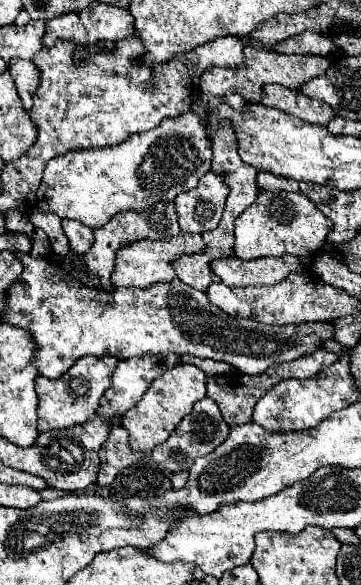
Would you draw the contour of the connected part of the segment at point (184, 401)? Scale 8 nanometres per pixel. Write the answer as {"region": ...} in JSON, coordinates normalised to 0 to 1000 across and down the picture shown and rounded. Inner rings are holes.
{"region":[[[499,621],[465,638],[443,641],[399,672],[399,679],[338,713],[338,726],[360,740],[360,761],[377,771],[416,771],[432,761],[454,757],[465,744],[493,730],[493,723],[521,709],[543,685],[571,679],[571,641],[526,621]]]}

